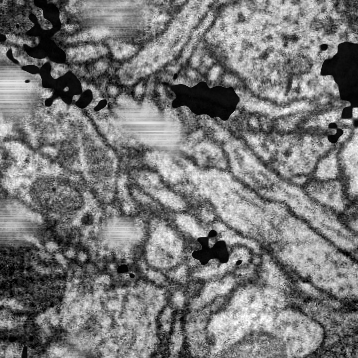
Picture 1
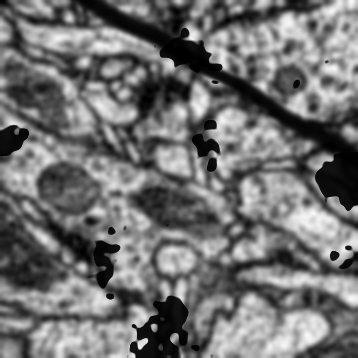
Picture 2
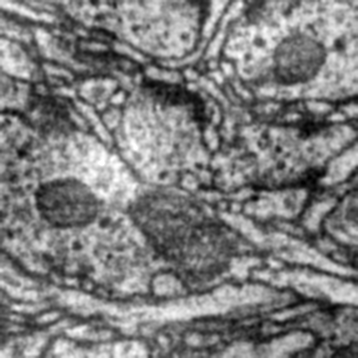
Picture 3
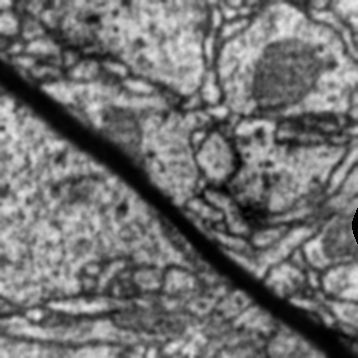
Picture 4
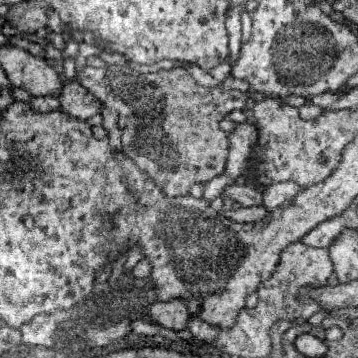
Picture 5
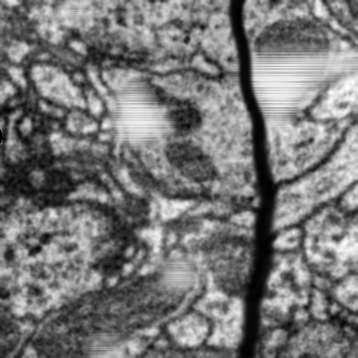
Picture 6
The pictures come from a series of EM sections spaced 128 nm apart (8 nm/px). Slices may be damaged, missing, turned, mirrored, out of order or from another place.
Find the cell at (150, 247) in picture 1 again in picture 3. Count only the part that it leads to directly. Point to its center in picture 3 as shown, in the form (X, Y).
(166, 284)

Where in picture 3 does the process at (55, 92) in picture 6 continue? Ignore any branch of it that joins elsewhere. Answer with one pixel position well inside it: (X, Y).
(13, 60)

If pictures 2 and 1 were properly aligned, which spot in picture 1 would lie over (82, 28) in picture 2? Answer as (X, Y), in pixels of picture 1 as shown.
(74, 46)

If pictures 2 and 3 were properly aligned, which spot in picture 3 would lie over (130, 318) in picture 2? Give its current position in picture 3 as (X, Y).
(126, 326)

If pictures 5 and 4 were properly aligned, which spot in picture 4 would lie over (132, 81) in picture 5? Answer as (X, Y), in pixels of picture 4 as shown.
(115, 104)

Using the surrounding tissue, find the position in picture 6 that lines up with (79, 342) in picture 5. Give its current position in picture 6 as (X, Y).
(91, 342)

